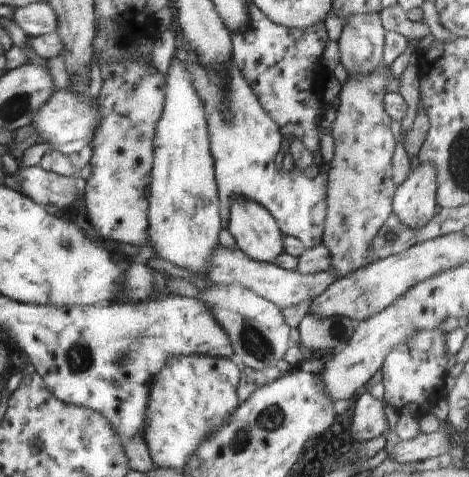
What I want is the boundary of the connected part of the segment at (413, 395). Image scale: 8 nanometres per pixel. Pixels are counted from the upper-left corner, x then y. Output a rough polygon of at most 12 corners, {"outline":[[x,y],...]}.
{"outline":[[422,329],[384,359],[383,398],[424,416],[443,397],[445,334]]}

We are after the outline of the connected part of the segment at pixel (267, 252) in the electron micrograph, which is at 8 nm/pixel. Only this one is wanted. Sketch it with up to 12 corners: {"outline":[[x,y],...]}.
{"outline":[[236,197],[228,232],[251,259],[272,263],[283,234],[266,207]]}

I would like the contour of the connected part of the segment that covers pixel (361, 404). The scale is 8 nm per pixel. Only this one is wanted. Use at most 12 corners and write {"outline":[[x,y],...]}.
{"outline":[[375,393],[357,398],[354,443],[390,435],[388,415]]}

